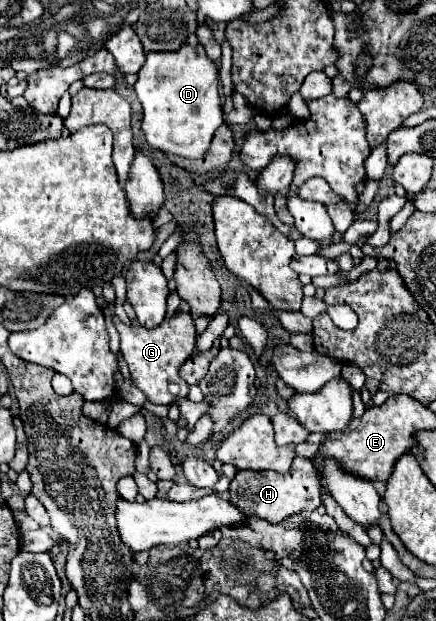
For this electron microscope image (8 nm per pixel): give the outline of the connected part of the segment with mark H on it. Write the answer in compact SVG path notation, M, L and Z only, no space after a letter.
M295 456L289 474L277 474L271 470L267 472L243 470L243 472L237 472L237 476L231 480L229 502L237 504L237 508L241 508L243 512L253 512L255 516L261 516L269 522L281 522L297 512L303 512L303 510L311 512L321 506L319 474L313 462L303 456Z

